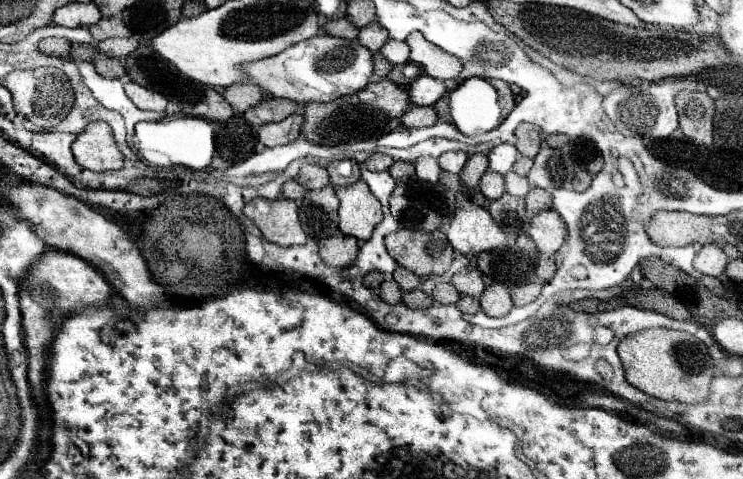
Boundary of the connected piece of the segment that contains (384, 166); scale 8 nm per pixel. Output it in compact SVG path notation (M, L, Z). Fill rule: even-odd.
M373 153L369 155L369 159L363 163L365 169L369 171L387 171L391 167L393 159L389 155L381 155L381 153Z

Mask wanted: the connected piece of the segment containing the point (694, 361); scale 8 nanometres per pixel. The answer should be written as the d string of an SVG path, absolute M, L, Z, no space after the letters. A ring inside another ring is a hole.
M665 327L643 329L623 337L617 345L617 353L621 357L627 381L651 397L663 401L701 403L709 395L713 359L709 357L705 343L689 333Z

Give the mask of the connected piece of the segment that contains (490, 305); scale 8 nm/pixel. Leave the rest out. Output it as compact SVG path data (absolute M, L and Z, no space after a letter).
M493 283L485 287L483 295L479 297L479 303L481 303L481 309L491 317L503 317L513 307L507 287L501 283Z

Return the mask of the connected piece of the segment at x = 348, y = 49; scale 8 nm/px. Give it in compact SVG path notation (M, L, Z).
M317 35L313 39L299 41L283 53L261 59L259 63L247 65L249 83L257 83L271 97L293 99L301 105L319 101L335 101L343 95L361 91L373 75L373 53L359 41L349 41L331 35Z

